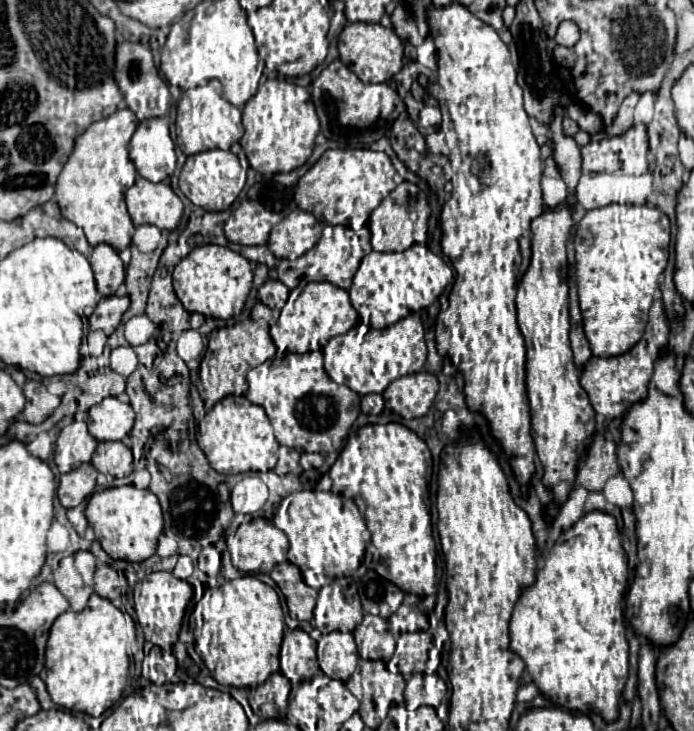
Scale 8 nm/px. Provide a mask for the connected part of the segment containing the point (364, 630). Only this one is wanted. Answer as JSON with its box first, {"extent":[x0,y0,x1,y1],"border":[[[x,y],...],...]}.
{"extent":[354,614,394,662],"border":[[[366,614],[364,620],[354,630],[358,654],[364,660],[388,662],[394,654],[394,636],[388,630],[388,622],[380,616]]]}

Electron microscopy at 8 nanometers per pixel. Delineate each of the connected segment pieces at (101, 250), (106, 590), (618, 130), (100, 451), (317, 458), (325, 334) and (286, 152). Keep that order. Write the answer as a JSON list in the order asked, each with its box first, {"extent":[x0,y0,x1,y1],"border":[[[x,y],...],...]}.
[{"extent":[90,244,124,296],"border":[[[108,244],[94,246],[90,264],[96,278],[96,288],[102,296],[112,296],[124,282],[124,266],[118,252]]]},{"extent":[94,564,129,600],"border":[[[98,564],[96,578],[94,578],[94,592],[108,600],[118,600],[125,595],[129,584],[122,571],[110,568],[108,564]]]},{"extent":[606,94,640,136],"border":[[[630,94],[630,96],[624,98],[618,116],[616,116],[614,122],[606,128],[608,134],[612,134],[612,136],[624,134],[624,132],[634,124],[634,106],[636,106],[638,100],[640,100],[640,94]]]},{"extent":[92,442,132,478],"border":[[[100,442],[92,456],[92,465],[99,473],[124,478],[132,468],[132,452],[122,442]]]},{"extent":[300,454,324,470],"border":[[[301,454],[300,457],[300,466],[304,470],[320,468],[322,462],[324,462],[324,456],[322,454]]]},{"extent":[270,282,358,358],"border":[[[310,282],[298,296],[295,306],[289,306],[288,301],[282,308],[277,322],[270,328],[270,336],[276,346],[275,358],[320,350],[330,338],[346,334],[356,324],[358,312],[350,304],[346,290],[336,288],[330,282]]]},{"extent":[240,79,320,174],"border":[[[267,79],[258,86],[254,98],[250,98],[242,110],[244,135],[240,144],[248,158],[249,165],[260,174],[292,172],[300,168],[314,150],[314,138],[320,130],[320,122],[306,88],[293,81]]]}]

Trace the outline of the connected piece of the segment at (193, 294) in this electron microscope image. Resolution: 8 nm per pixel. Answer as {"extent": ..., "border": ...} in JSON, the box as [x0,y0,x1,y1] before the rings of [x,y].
{"extent":[174,244,252,318],"border":[[[206,244],[194,248],[174,268],[174,292],[188,312],[198,312],[208,318],[232,318],[244,308],[246,296],[252,288],[252,268],[244,256],[226,246]]]}

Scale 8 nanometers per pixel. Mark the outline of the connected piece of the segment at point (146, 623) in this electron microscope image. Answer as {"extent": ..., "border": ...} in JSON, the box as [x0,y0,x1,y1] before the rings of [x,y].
{"extent":[134,572,192,650],"border":[[[152,572],[144,576],[134,588],[134,610],[144,630],[144,638],[162,650],[170,650],[178,640],[186,606],[192,598],[192,586],[186,580],[176,578],[172,572]]]}

